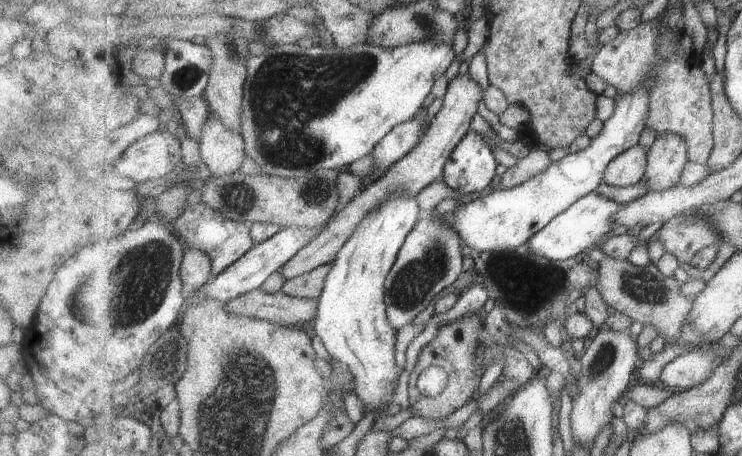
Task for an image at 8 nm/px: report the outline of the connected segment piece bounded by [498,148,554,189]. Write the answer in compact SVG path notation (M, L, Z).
M535 148L514 166L508 168L499 178L503 189L511 189L536 178L554 164L551 156L544 150Z

